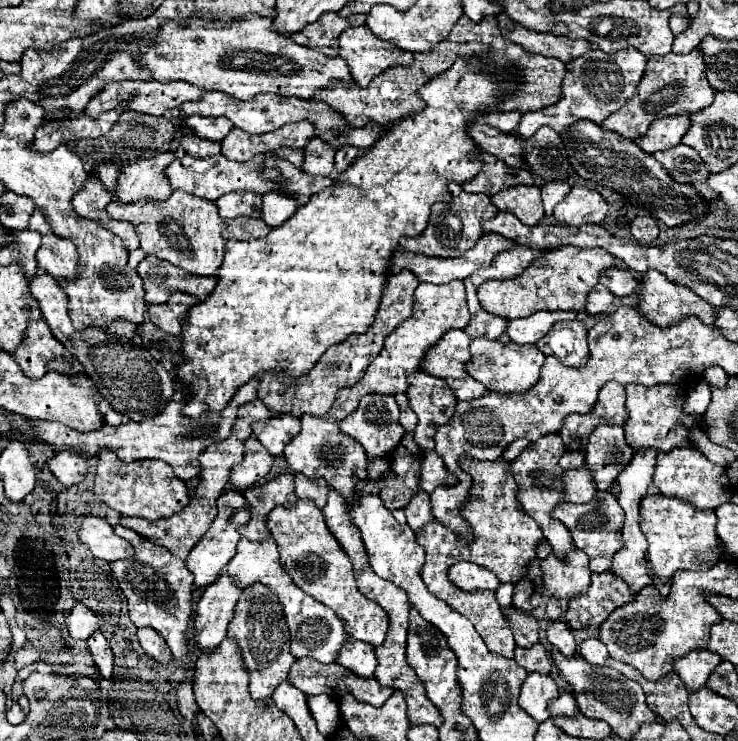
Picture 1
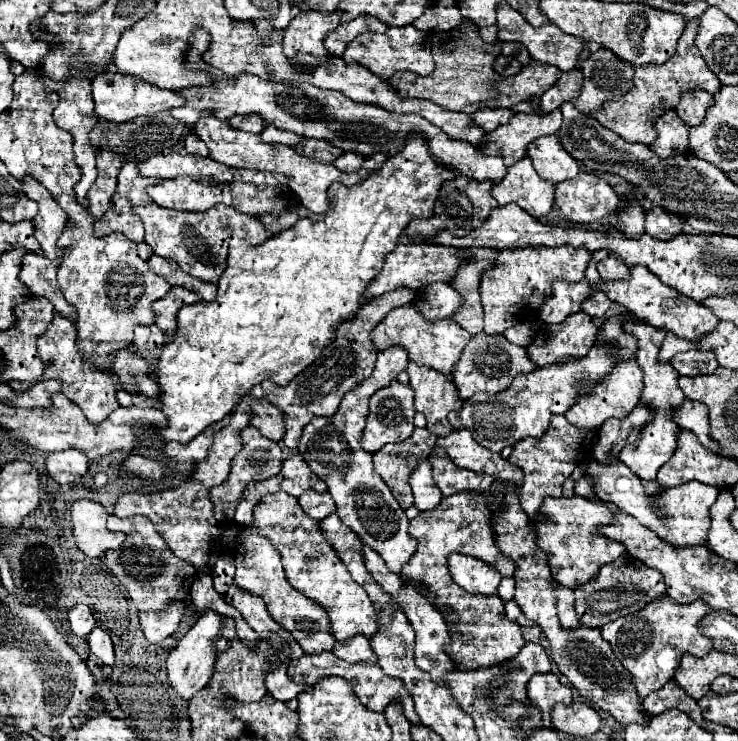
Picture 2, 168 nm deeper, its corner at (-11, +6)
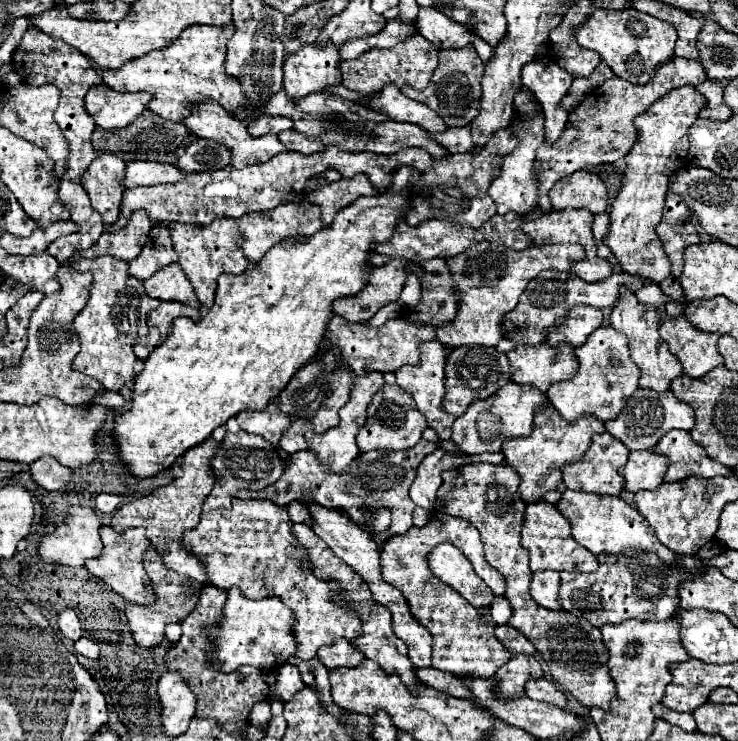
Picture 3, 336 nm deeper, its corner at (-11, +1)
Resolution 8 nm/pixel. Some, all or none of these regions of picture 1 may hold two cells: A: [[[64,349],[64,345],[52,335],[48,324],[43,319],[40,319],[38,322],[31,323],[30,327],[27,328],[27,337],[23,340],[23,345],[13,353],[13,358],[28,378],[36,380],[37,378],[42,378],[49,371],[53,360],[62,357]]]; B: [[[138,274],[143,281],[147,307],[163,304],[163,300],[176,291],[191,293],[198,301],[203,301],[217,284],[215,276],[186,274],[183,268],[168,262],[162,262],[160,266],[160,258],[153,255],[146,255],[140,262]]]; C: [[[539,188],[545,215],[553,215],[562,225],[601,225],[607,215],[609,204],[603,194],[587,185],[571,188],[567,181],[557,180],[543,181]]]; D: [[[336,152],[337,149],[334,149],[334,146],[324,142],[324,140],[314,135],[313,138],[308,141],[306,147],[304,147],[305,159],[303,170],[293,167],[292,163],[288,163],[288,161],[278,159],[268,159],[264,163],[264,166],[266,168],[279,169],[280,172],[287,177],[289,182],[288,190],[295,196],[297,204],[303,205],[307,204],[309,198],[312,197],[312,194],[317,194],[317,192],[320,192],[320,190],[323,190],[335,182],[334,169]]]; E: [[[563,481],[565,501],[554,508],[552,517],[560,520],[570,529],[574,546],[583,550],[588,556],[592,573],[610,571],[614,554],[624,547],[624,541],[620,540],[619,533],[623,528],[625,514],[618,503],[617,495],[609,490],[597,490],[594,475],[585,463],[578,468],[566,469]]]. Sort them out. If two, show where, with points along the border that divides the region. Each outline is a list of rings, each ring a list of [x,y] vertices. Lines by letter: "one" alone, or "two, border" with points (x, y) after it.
A: one
B: one
C: two, border (571, 188), (553, 208), (553, 215)
D: two, border (302, 170), (308, 173), (333, 176)
E: two, border (598, 490), (586, 502), (564, 501)

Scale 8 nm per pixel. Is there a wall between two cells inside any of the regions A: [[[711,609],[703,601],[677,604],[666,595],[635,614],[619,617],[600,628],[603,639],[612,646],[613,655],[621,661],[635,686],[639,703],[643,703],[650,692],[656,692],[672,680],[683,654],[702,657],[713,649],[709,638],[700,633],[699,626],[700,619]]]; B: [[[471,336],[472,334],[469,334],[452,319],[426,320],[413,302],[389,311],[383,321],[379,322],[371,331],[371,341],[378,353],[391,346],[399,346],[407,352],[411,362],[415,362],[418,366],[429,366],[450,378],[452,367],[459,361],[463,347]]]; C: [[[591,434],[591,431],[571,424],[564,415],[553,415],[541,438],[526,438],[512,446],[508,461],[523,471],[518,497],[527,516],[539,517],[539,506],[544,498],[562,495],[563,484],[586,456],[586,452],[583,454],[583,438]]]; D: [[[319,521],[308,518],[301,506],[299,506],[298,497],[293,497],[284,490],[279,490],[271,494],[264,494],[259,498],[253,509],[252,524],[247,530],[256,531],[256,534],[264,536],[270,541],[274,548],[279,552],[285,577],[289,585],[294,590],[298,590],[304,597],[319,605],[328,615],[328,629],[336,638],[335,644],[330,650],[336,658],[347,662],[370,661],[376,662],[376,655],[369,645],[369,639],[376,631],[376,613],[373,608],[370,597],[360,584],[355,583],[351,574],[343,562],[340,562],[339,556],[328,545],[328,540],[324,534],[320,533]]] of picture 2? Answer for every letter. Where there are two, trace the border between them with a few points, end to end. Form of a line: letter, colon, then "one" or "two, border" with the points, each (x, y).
A: one
B: one
C: one
D: two, border (367, 637), (358, 633), (347, 639), (336, 641)

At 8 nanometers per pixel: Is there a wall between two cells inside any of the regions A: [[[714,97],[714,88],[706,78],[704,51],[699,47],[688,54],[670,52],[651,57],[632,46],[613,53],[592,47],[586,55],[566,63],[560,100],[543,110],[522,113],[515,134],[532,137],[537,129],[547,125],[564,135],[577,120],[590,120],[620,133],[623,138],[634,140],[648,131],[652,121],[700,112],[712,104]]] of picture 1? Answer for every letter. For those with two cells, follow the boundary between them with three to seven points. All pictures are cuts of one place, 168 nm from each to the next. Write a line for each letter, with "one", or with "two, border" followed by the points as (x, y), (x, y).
A: two, border (648, 57), (643, 76), (635, 87), (633, 94), (620, 107), (612, 111), (601, 123)

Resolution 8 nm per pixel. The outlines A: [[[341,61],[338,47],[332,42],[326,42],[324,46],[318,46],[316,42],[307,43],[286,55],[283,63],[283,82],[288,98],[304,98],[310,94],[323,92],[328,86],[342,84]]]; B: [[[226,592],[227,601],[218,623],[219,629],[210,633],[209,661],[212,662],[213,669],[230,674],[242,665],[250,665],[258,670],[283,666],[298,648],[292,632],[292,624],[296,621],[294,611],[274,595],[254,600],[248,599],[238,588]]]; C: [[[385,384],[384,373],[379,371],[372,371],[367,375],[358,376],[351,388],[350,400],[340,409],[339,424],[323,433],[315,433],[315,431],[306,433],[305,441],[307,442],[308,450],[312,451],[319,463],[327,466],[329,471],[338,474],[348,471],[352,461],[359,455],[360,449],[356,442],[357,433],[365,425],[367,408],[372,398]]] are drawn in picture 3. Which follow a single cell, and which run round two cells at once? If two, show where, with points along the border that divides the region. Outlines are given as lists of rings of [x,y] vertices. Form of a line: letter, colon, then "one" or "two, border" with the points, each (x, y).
A: one
B: one
C: one

